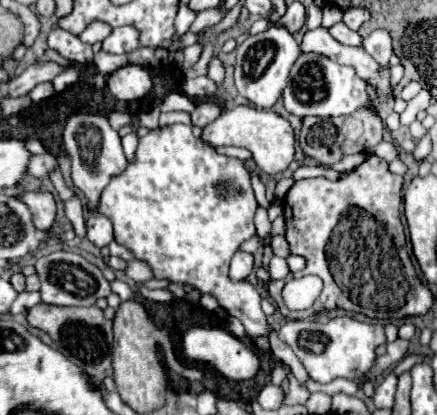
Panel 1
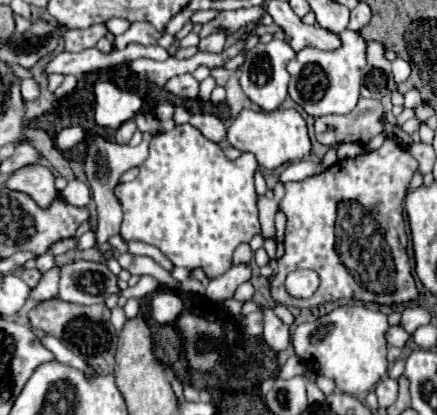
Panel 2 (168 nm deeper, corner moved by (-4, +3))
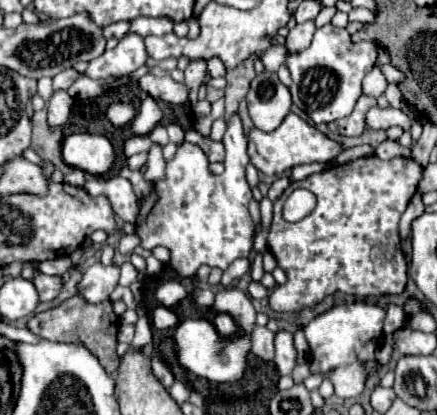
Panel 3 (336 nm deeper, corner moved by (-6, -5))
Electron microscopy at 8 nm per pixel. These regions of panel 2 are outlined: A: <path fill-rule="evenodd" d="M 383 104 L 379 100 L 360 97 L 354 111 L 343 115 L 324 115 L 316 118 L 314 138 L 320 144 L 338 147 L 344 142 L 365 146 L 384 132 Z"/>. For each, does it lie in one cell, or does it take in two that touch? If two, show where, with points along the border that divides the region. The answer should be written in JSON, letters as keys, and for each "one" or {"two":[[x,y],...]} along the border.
{"A":"one"}

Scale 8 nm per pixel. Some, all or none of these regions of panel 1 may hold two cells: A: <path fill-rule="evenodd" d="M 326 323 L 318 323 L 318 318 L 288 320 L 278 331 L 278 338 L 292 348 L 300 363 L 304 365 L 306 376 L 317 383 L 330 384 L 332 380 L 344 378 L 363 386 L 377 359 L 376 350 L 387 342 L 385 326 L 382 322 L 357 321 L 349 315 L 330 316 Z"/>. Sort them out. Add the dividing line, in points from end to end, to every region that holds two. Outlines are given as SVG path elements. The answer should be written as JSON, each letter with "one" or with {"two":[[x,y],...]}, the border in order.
{"A":"one"}

